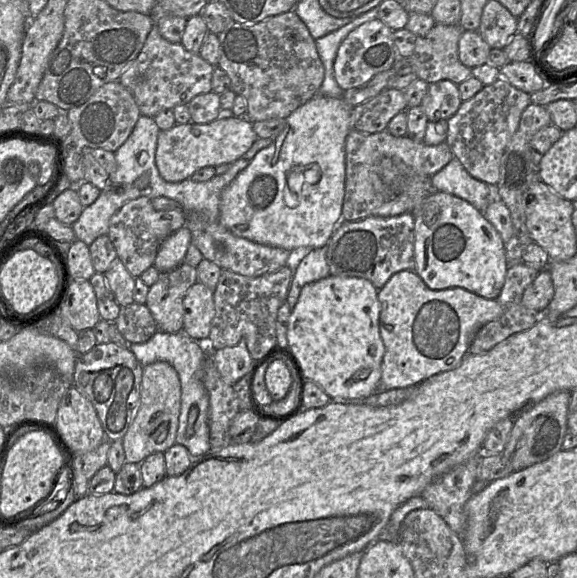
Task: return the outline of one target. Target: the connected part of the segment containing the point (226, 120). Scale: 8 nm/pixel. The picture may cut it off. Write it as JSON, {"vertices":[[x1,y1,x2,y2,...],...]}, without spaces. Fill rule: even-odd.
{"vertices":[[231,113,222,114,218,119,206,124,176,124,169,130,160,130,155,162,165,181,181,182,202,168,232,164,243,158,257,139,252,122,246,117,235,117]]}

